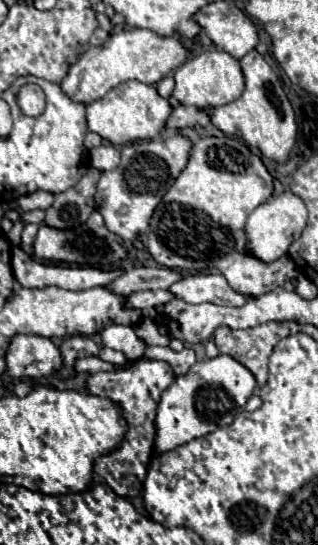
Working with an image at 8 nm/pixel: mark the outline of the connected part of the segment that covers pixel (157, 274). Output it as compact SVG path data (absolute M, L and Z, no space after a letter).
M133 268L125 274L121 274L117 280L113 280L107 288L115 294L129 296L139 290L159 290L169 288L173 282L179 282L183 276L171 268Z

